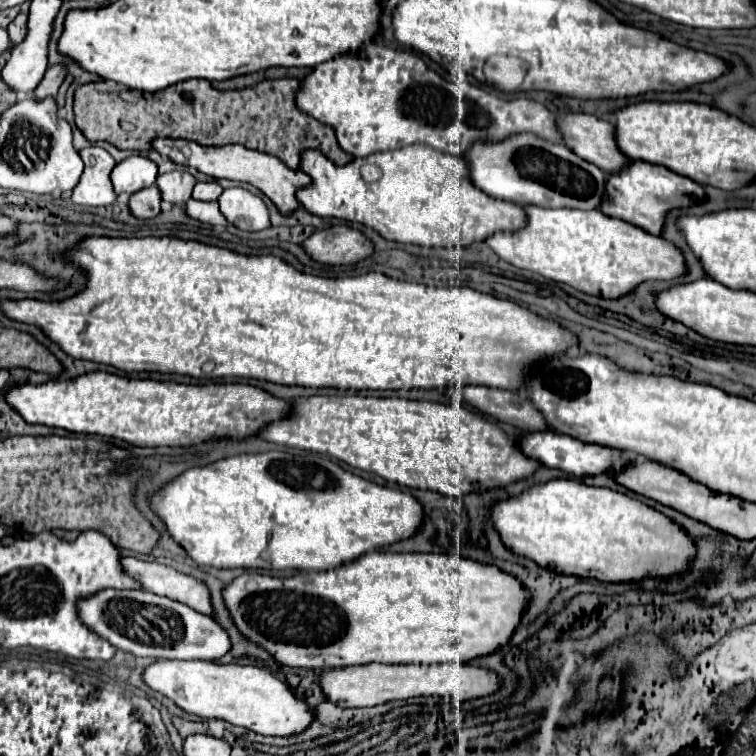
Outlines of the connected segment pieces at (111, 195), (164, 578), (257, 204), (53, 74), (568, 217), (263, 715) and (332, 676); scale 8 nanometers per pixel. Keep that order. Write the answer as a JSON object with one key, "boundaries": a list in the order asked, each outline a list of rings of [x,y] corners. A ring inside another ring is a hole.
{"boundaries":[[[[86,147],[78,151],[84,161],[84,173],[74,187],[72,203],[76,205],[112,205],[116,201],[116,193],[110,183],[110,171],[114,169],[114,159],[102,147]]],[[[124,557],[122,565],[126,573],[130,573],[130,577],[134,577],[136,581],[142,581],[146,591],[184,603],[202,615],[214,617],[210,589],[206,587],[204,581],[184,575],[168,565],[140,561],[134,557]]],[[[224,189],[222,197],[218,197],[218,205],[226,221],[242,231],[262,231],[270,227],[264,201],[246,189]]],[[[56,63],[56,65],[50,65],[44,79],[40,81],[40,85],[36,87],[36,95],[38,97],[48,97],[48,95],[56,95],[62,81],[66,79],[68,75],[68,69],[64,63]]],[[[524,207],[528,213],[528,225],[520,233],[494,233],[486,243],[492,247],[496,255],[514,267],[534,271],[546,279],[566,283],[582,293],[598,295],[604,299],[618,299],[632,293],[640,283],[646,281],[670,281],[684,277],[688,273],[684,253],[666,241],[664,237],[656,237],[646,233],[640,227],[634,227],[622,219],[606,217],[602,211],[580,211],[580,209],[544,209],[544,207]]],[[[160,659],[144,671],[144,681],[150,685],[150,689],[166,695],[180,709],[184,709],[188,713],[194,713],[194,715],[204,717],[204,719],[222,719],[222,721],[228,721],[232,725],[246,727],[246,729],[250,729],[254,733],[260,733],[260,735],[270,735],[270,737],[300,735],[314,721],[314,709],[302,697],[296,697],[284,681],[280,681],[268,669],[262,669],[262,667],[218,665],[214,661],[170,661],[170,659]]],[[[440,663],[440,665],[358,665],[346,669],[332,669],[320,675],[320,685],[326,697],[340,707],[374,707],[388,701],[400,701],[410,697],[450,697],[456,703],[480,699],[478,695],[496,693],[500,677],[482,667],[462,663]],[[474,689],[474,693],[472,693]]]]}

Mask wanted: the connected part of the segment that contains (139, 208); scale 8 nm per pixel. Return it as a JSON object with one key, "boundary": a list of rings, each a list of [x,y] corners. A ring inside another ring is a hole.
{"boundary":[[[156,185],[144,187],[130,195],[130,213],[138,219],[152,219],[160,213],[160,191]]]}

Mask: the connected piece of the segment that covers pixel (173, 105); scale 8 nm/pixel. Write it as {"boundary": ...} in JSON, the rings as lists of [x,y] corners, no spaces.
{"boundary":[[[276,79],[276,81],[262,81],[242,91],[218,91],[210,85],[210,81],[182,81],[178,85],[170,85],[170,89],[162,89],[162,93],[142,93],[112,81],[98,81],[98,83],[86,83],[76,89],[74,113],[76,113],[76,125],[88,141],[92,143],[108,141],[118,149],[150,151],[154,139],[172,137],[172,139],[196,141],[198,145],[208,145],[208,147],[238,143],[254,151],[276,155],[286,165],[290,165],[290,169],[300,169],[300,157],[308,149],[322,151],[322,155],[330,157],[330,161],[334,161],[336,165],[346,165],[348,161],[352,161],[354,157],[340,149],[334,129],[330,125],[324,125],[298,109],[296,105],[298,87],[300,87],[298,79]]]}

